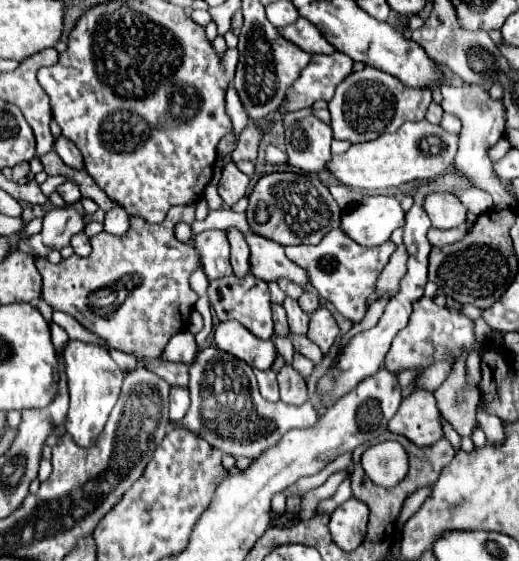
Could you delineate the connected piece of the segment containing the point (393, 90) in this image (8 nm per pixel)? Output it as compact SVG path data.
M366 66L360 72L352 72L338 84L334 98L330 100L332 132L336 140L348 140L352 144L370 142L386 132L398 132L406 120L422 120L432 102L430 88L408 88L396 76Z

